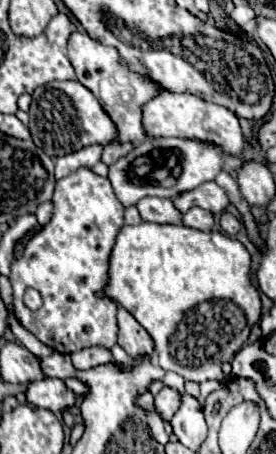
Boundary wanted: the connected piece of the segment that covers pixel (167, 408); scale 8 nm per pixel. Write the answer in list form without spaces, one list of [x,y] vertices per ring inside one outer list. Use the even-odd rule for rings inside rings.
[[[163,388],[157,396],[155,396],[155,408],[159,412],[159,416],[165,418],[173,418],[173,414],[177,412],[177,408],[181,406],[181,394],[177,394],[177,390],[173,388]]]

